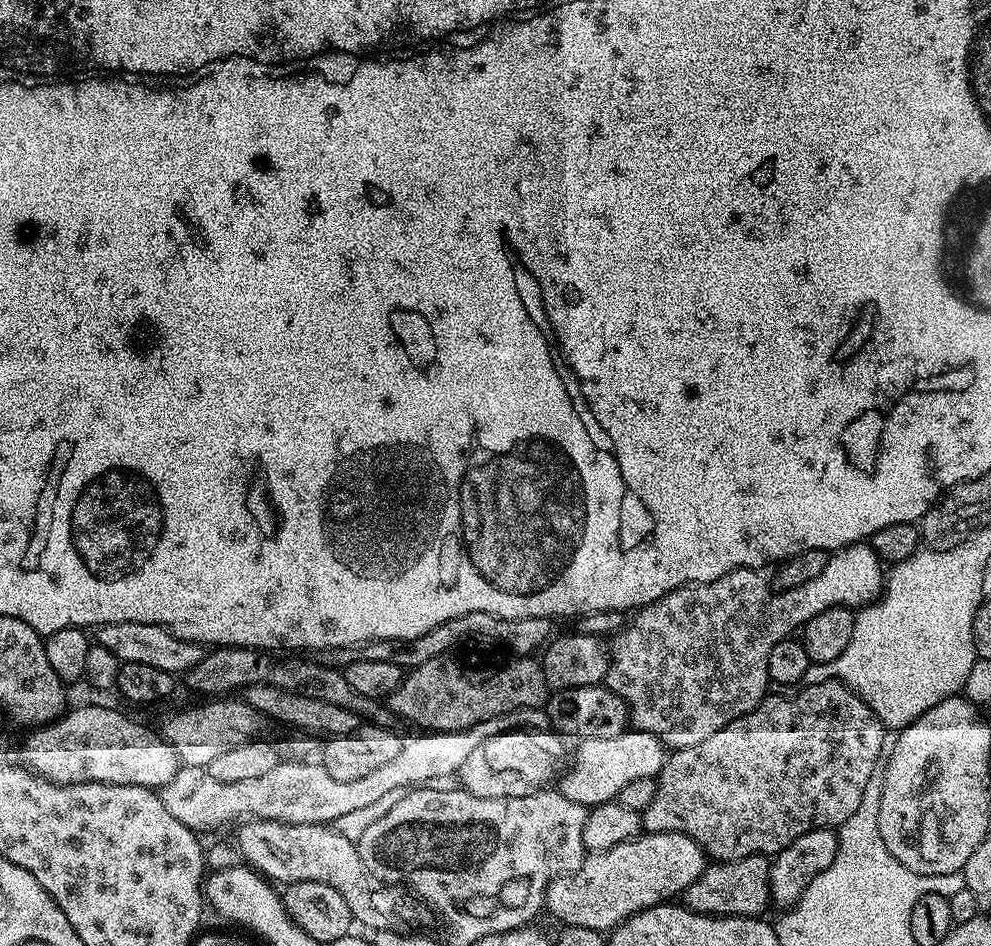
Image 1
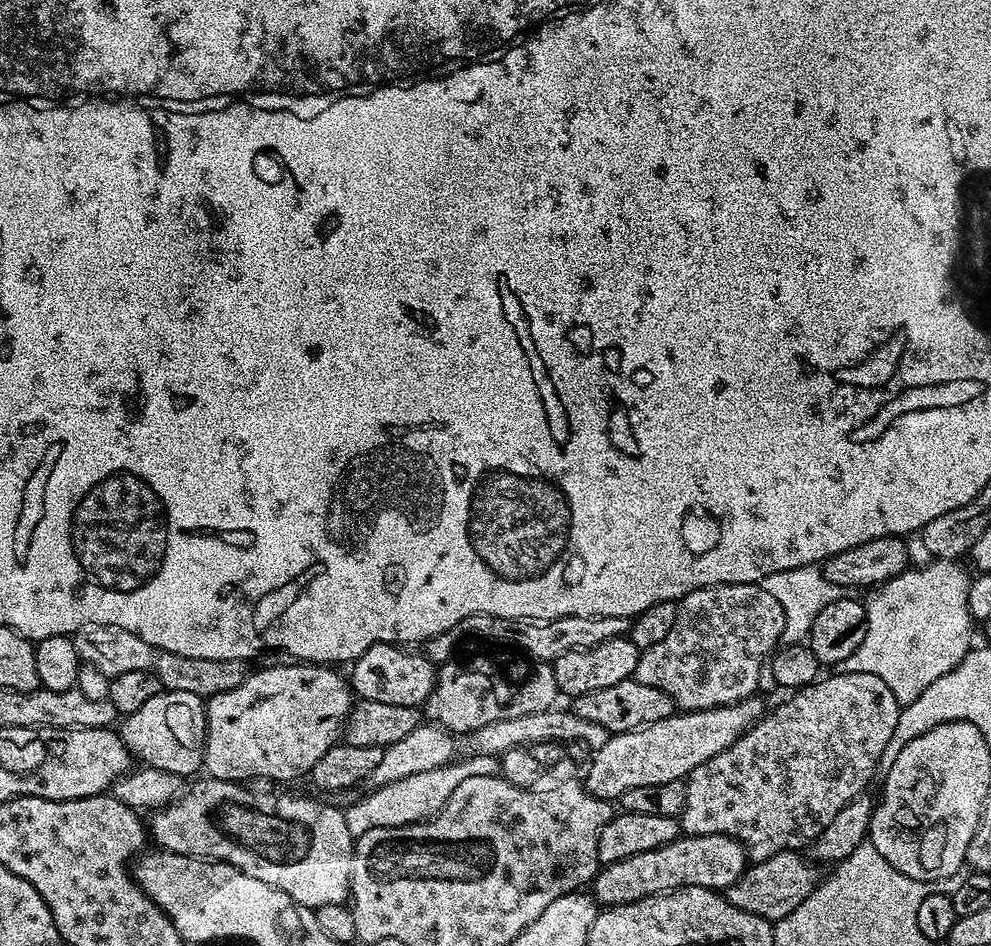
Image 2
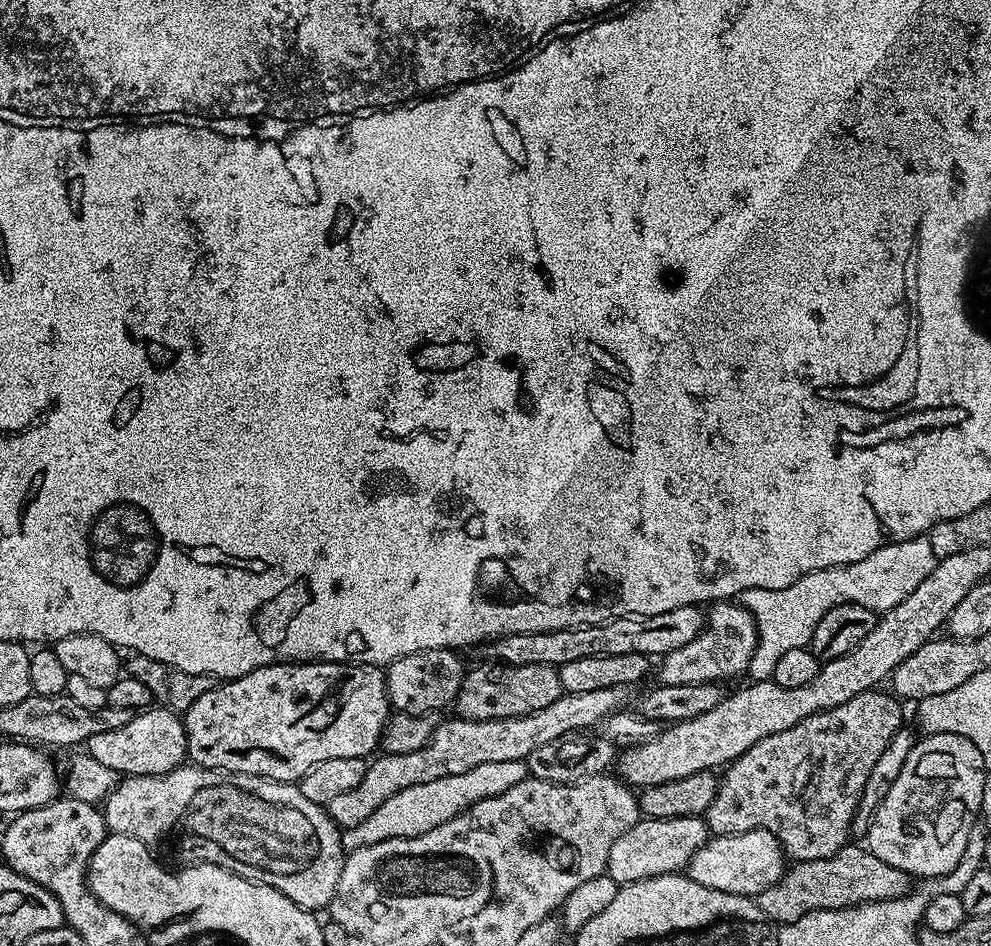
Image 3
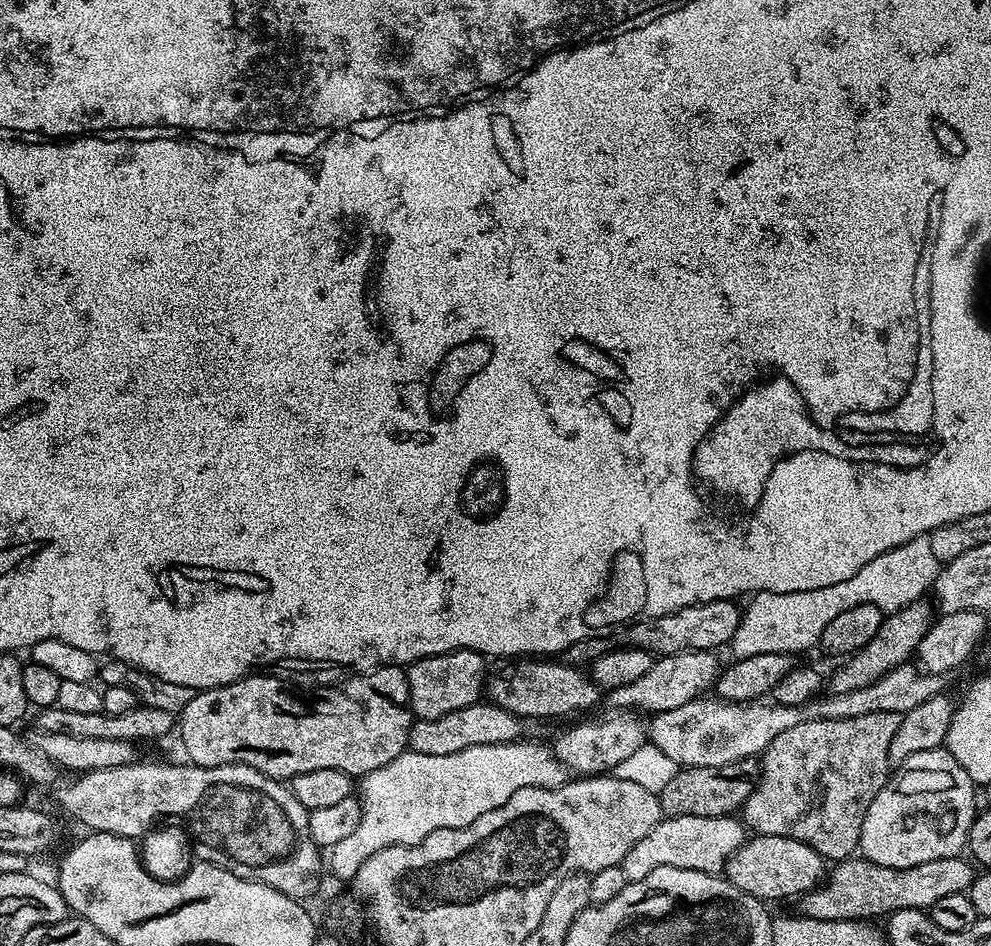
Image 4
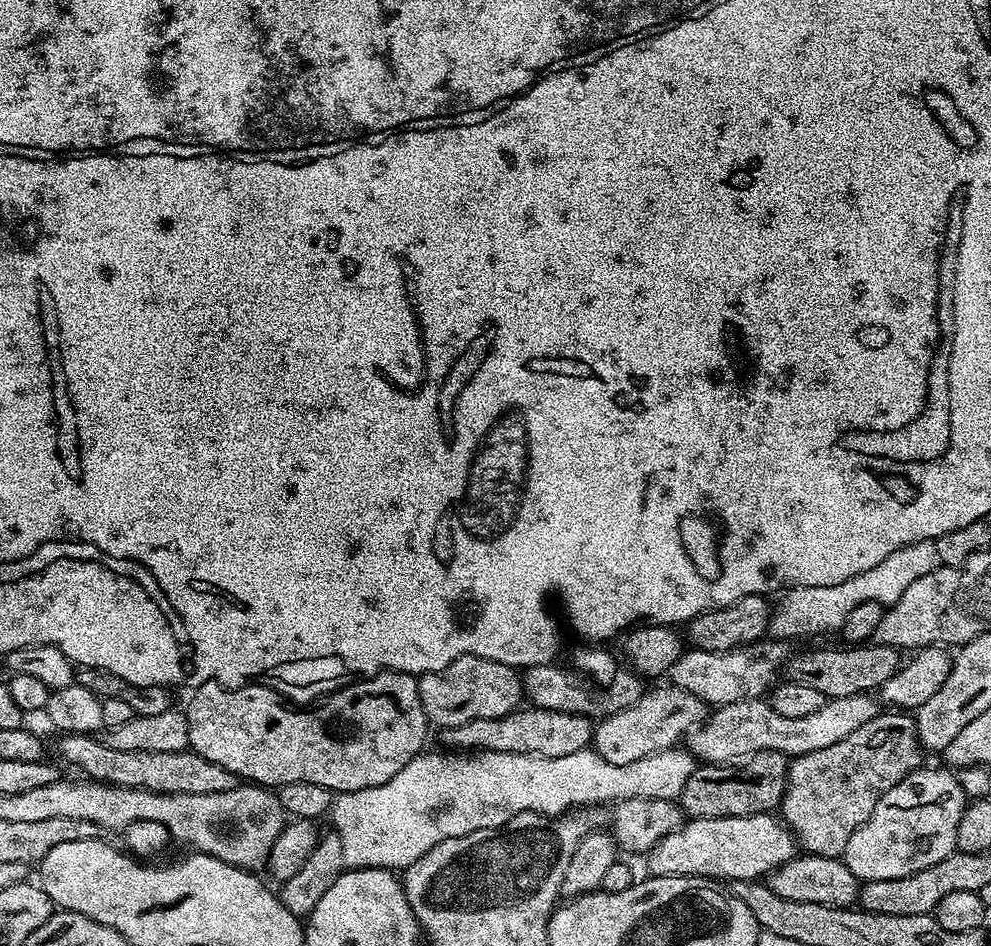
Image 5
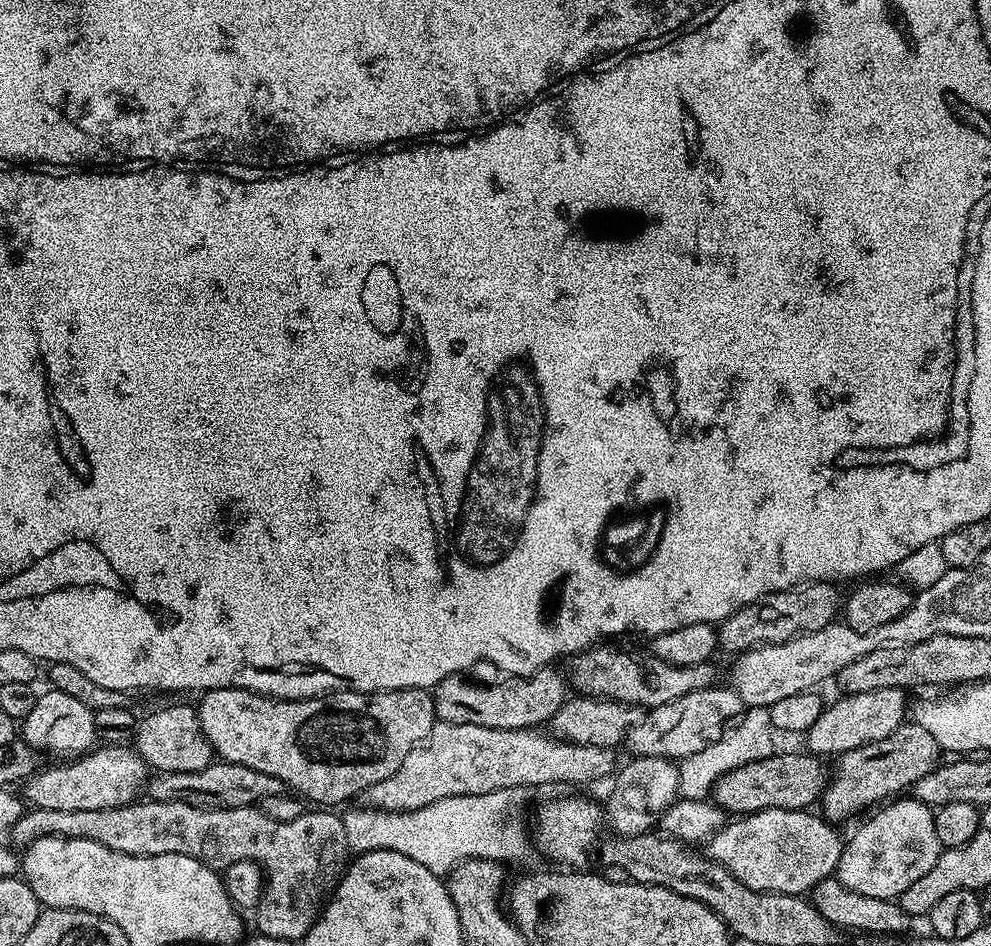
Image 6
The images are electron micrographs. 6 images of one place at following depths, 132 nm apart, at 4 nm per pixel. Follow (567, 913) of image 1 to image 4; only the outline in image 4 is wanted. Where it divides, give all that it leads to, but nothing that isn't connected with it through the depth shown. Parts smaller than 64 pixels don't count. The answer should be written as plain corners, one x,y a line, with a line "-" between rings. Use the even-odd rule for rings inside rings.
756,834
745,839
742,847
728,859
723,875
734,886
738,886
738,890
756,897
761,902
784,900
787,896
799,898
823,881
826,861
810,846
794,838

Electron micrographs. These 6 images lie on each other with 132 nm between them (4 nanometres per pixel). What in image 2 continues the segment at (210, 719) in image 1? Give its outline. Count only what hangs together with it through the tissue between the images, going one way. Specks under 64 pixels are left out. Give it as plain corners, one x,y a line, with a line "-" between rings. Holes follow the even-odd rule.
161,690
139,710
127,713
123,717
124,725
122,720
118,731
128,751
141,765
166,770
181,778
195,777
195,772
201,771
204,762
205,707
205,697
198,694
185,694
182,690

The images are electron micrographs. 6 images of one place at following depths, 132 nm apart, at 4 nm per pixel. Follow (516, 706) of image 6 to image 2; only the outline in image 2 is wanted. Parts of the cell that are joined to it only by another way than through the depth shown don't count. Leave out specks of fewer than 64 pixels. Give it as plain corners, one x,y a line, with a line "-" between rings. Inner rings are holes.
375,644
370,646
370,650
366,650
358,659
351,661
350,687
353,693
361,700
387,702
390,706
406,706
407,708
419,709
427,700
430,690
434,686
438,668
427,656
423,654
415,656
412,652
415,651
405,650
395,644

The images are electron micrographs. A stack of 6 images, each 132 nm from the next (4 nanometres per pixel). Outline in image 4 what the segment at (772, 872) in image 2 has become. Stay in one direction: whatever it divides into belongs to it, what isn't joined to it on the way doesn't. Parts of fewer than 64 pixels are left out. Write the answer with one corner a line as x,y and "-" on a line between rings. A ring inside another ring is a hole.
960,856
934,858
934,862
922,862
918,866
910,866
909,868
878,866
874,862
863,858
842,860
831,865
830,871
821,883
799,897
800,909
798,909
798,912
799,915
808,916
811,920
858,920
868,922
873,919
871,916
887,918
892,913
907,908
931,910
934,902
946,898
946,894
967,892
974,875
973,869
968,869
967,863
969,864
969,861

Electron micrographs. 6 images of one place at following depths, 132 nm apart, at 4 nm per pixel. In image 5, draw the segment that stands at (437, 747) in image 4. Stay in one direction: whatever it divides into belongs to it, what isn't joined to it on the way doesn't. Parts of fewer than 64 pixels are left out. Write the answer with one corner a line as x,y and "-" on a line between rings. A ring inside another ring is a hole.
524,706
502,718
474,718
474,722
462,722
462,726
439,729
438,736
448,748
563,758
565,754
578,754
578,750
589,747
593,731
594,724
589,717

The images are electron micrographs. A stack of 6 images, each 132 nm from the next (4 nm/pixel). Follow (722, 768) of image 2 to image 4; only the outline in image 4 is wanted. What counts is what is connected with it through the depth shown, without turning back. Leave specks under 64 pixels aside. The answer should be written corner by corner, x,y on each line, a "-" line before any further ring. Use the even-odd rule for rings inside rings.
879,712
878,714
858,714
853,720
803,720
798,726
790,726
790,730
782,730
774,742
759,757
758,779
756,789
746,798
742,807
742,823
745,829
761,836
781,836
782,838
794,838
806,846
810,846
816,853
824,857
828,862
839,862
849,859
860,847
860,835
862,834
862,822
866,818
866,810
870,810
870,802
882,790
890,779
890,765
888,763
888,751
890,750
890,738
894,738
900,725
901,713

